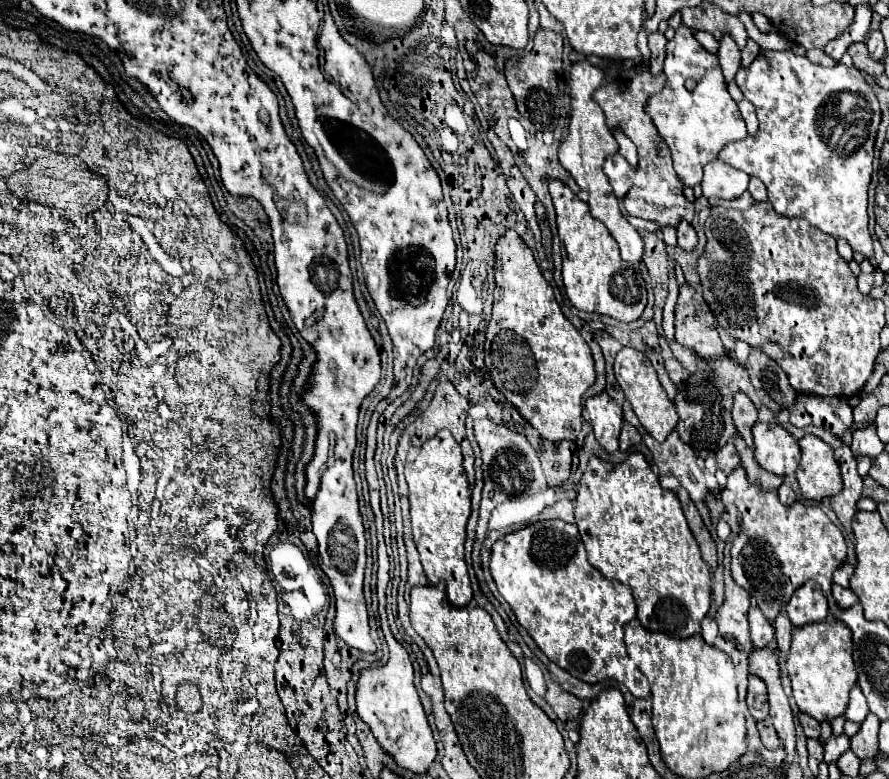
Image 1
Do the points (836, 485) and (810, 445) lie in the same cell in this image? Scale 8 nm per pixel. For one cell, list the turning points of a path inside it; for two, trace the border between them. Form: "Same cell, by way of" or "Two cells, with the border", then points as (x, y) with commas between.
Same cell, by way of (821, 456)

